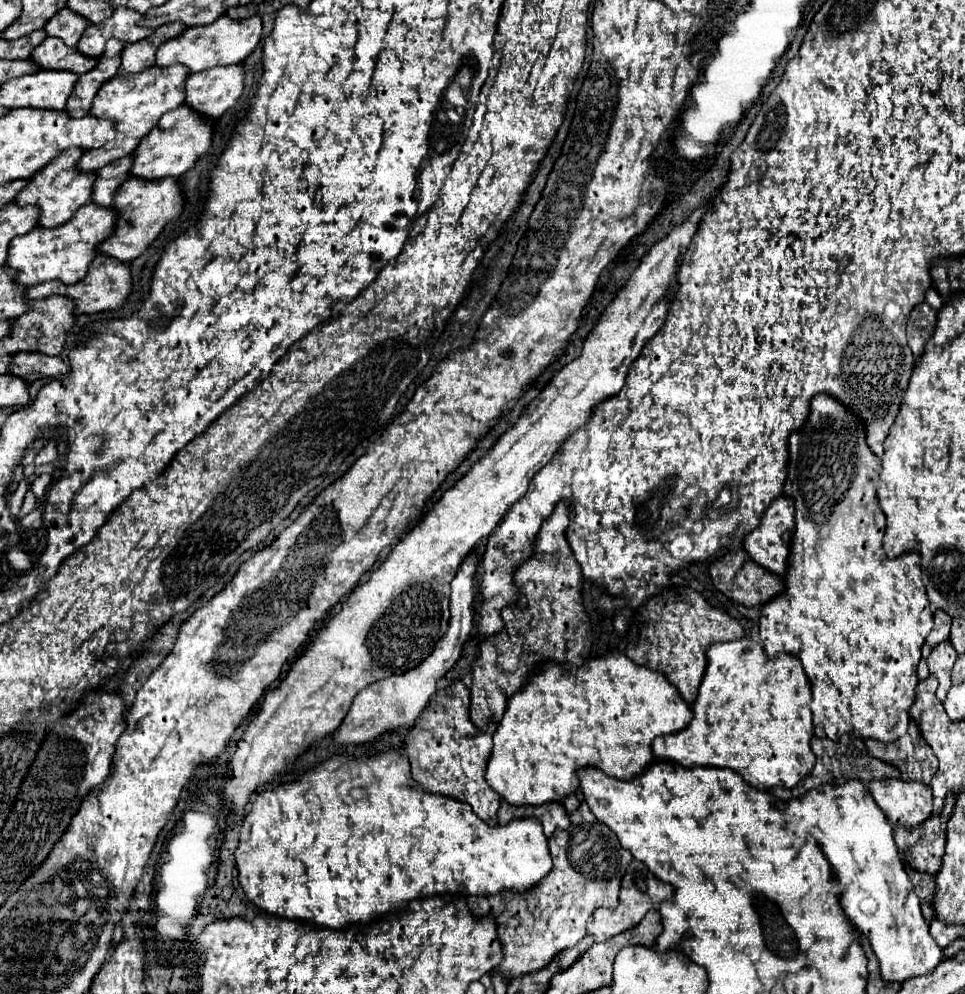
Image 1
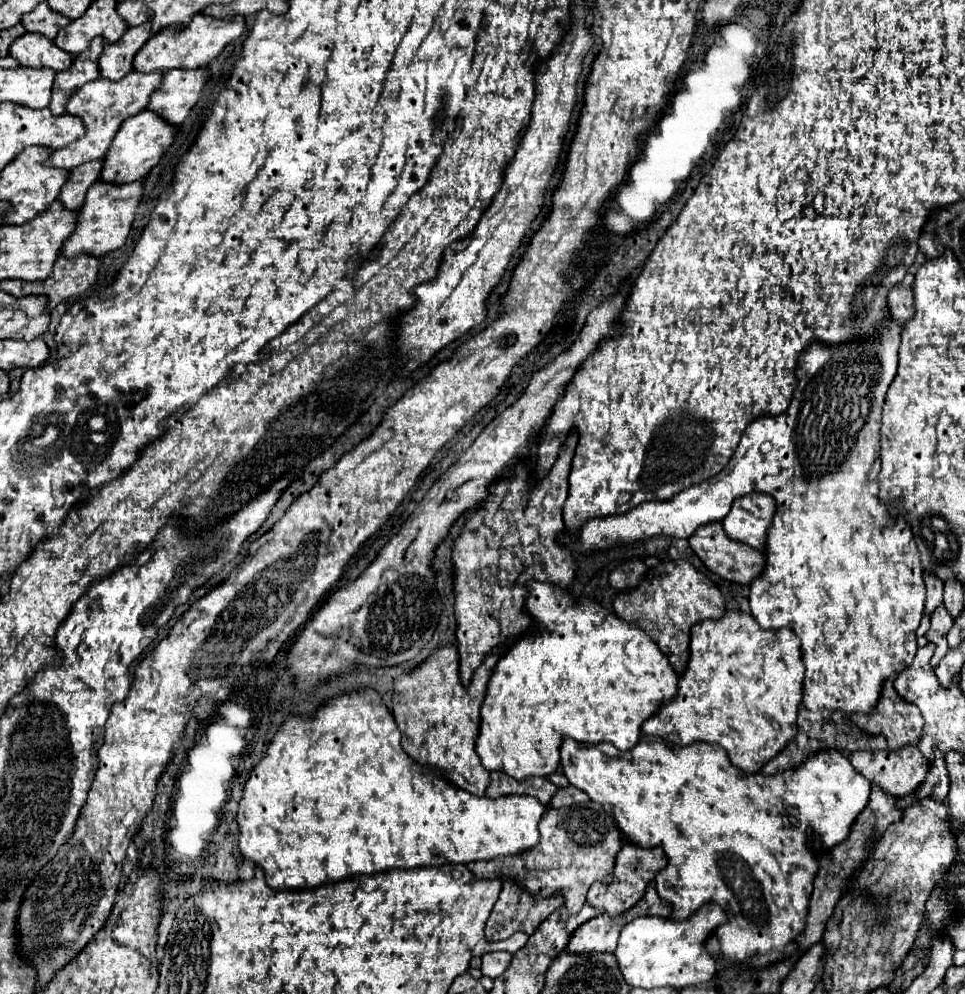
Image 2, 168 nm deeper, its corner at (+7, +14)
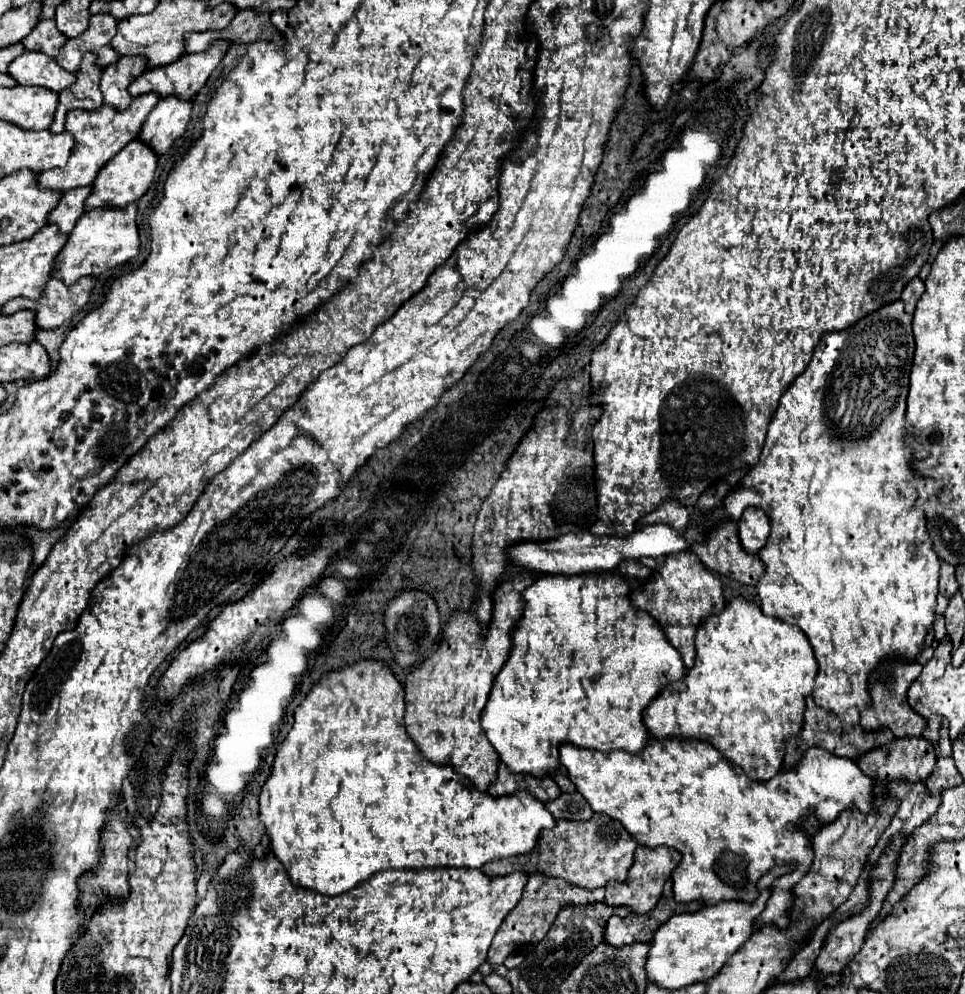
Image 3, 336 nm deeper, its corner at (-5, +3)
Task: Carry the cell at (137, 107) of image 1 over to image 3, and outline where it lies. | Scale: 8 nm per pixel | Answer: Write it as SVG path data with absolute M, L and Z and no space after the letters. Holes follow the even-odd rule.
M150 92L146 96L134 98L132 104L122 112L118 112L118 110L106 106L106 104L98 110L92 110L92 112L90 110L70 110L68 116L66 116L64 130L70 132L74 136L74 142L76 142L74 150L72 150L72 156L68 158L68 164L64 168L38 174L38 178L36 178L38 188L54 190L54 192L64 194L64 192L68 192L72 188L78 188L78 186L90 186L94 182L96 174L100 172L100 168L112 156L116 156L128 142L136 140L142 122L150 114L150 110L156 106L156 102L158 102L158 96L154 96Z

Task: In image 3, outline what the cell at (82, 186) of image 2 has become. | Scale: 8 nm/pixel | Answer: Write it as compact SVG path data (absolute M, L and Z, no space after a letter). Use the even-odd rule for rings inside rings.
M76 188L74 192L66 192L58 206L50 212L48 222L56 224L60 232L70 234L78 222L78 218L84 214L84 200L90 196L90 188Z

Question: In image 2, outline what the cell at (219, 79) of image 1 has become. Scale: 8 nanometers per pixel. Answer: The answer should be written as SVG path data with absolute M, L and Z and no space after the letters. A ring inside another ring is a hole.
M204 67L196 71L170 69L164 75L160 89L152 93L148 107L150 111L156 111L166 117L166 121L170 121L172 125L180 125L190 115L196 101L202 97L202 91L208 81L210 77Z

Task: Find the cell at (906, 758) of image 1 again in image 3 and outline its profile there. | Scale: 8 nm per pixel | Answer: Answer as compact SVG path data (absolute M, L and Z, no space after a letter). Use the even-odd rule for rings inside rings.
M888 656L884 658L868 676L870 684L870 698L872 698L872 706L860 712L860 724L864 730L868 732L876 732L880 728L890 728L894 732L894 736L922 736L924 728L926 728L926 720L922 720L922 716L918 716L908 700L906 700L906 692L910 688L910 684L920 676L922 672L922 664L902 658L902 656Z

